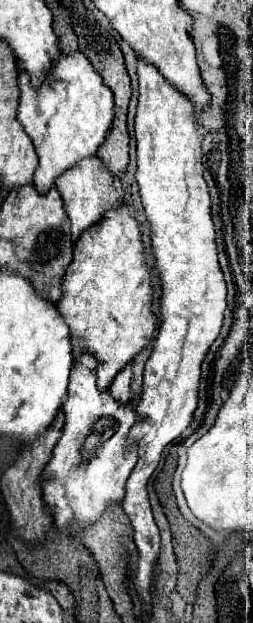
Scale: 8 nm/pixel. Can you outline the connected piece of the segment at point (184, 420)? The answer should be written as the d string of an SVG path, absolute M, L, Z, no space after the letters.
M137 56L137 76L139 76L139 104L135 114L135 138L137 138L137 184L141 194L141 204L145 208L147 220L151 224L151 244L157 262L157 270L163 284L161 294L161 326L151 350L151 356L145 364L145 378L143 378L143 394L137 404L137 414L145 420L131 428L129 442L137 444L139 460L125 484L125 498L123 510L129 516L135 528L135 546L139 550L139 570L135 574L137 580L137 594L147 598L147 606L151 606L151 578L153 566L159 556L159 528L153 520L149 498L147 498L147 482L155 468L161 462L161 452L167 444L171 444L193 420L193 410L197 408L197 386L201 376L201 362L205 352L219 336L223 324L223 310L225 310L225 280L223 272L217 262L217 246L215 246L215 230L211 220L211 206L209 206L209 192L203 180L203 164L201 164L201 142L203 136L199 134L195 122L195 106L191 98L171 86L161 72L149 64L145 58Z

